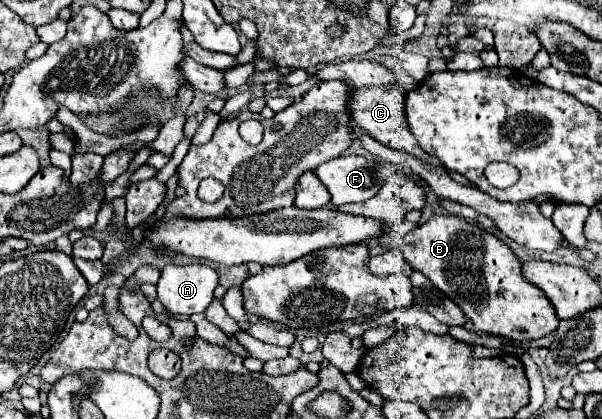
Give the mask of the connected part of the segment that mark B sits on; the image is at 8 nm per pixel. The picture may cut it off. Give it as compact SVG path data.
M438 215L400 239L408 265L426 275L470 319L474 331L524 343L552 335L560 319L544 291L522 275L522 261L496 235L466 219Z

